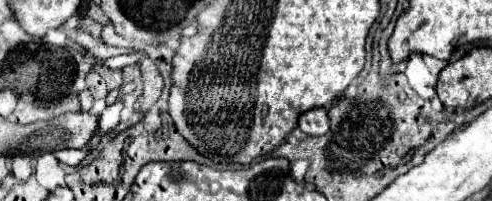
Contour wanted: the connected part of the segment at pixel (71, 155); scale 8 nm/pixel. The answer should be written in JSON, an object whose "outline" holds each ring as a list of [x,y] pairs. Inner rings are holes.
{"outline":[[[87,144],[87,146],[81,148],[81,150],[57,150],[57,152],[53,152],[53,156],[55,156],[61,164],[77,166],[77,164],[87,156],[89,150],[91,150],[91,144]]]}

